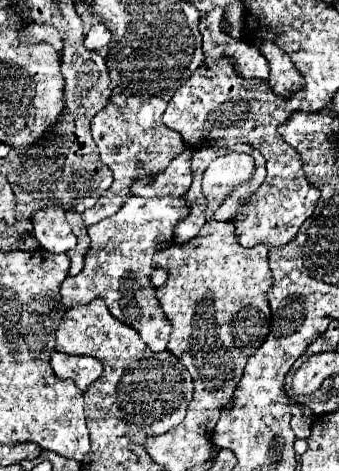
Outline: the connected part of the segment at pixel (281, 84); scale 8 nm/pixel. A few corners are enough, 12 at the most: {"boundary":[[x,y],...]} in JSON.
{"boundary":[[264,42],[260,52],[270,62],[268,84],[288,96],[296,86],[298,70],[290,56]]}

